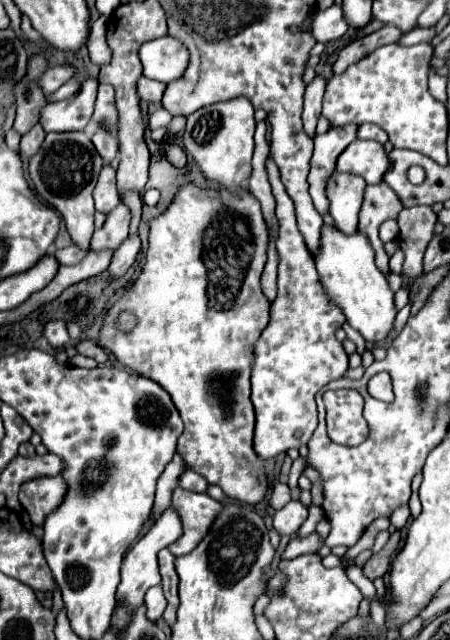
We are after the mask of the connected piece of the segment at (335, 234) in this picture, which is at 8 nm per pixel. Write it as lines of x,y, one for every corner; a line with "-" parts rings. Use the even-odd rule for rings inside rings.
323,224
319,248
311,256
329,302
343,310
347,324
355,328
367,342
383,342
387,332
393,328
397,312
393,306
393,292
389,290
387,278
377,270
373,262
375,252
369,240
361,232
343,234
335,226

